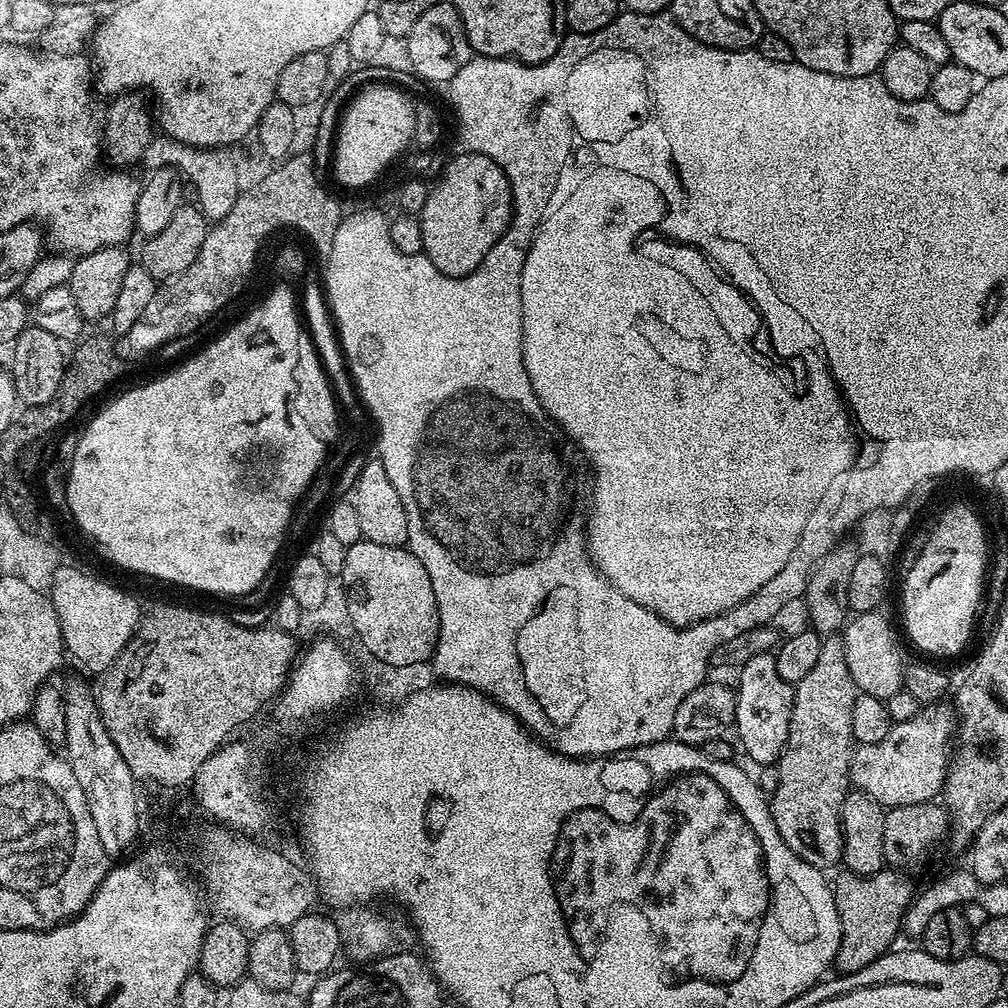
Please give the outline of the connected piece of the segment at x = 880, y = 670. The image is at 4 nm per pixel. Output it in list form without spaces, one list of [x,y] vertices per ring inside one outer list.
[[[877,610],[853,615],[842,629],[842,639],[846,650],[846,666],[850,666],[850,678],[854,678],[857,689],[863,695],[887,702],[890,694],[904,687],[906,657],[900,653],[900,644],[896,641],[891,622],[882,613]]]

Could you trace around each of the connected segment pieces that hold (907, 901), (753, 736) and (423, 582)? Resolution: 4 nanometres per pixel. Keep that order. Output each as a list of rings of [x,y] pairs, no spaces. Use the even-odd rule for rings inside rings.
[[[847,870],[834,880],[838,918],[842,938],[836,955],[835,971],[840,974],[857,972],[884,955],[902,932],[904,915],[914,899],[912,884],[900,870],[881,870],[872,876],[856,876]]]
[[[772,652],[750,658],[738,669],[740,681],[734,684],[736,696],[736,718],[734,733],[740,739],[744,752],[756,766],[776,764],[784,752],[790,730],[793,685],[787,684],[778,674],[776,657]]]
[[[363,538],[356,544],[349,544],[346,566],[342,566],[338,579],[345,588],[348,624],[356,631],[363,651],[396,667],[431,661],[440,641],[440,611],[425,567],[407,547],[378,546],[378,542]]]

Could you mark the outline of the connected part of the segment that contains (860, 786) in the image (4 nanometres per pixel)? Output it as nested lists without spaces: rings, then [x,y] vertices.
[[[937,702],[921,707],[920,713],[914,718],[893,724],[890,734],[886,734],[882,742],[861,744],[853,751],[852,765],[848,771],[851,787],[877,800],[885,810],[935,801],[944,791],[944,779],[948,776],[948,766],[954,755],[954,737],[957,732],[958,717],[951,703]]]

